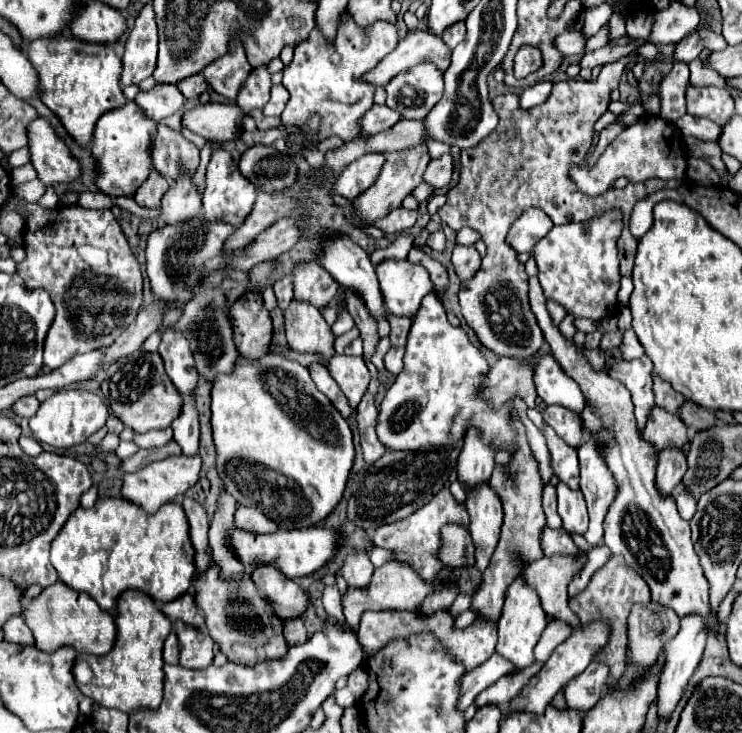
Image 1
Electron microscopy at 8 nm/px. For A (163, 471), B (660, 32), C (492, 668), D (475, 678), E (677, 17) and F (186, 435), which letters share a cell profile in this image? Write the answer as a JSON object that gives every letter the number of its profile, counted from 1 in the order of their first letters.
{"A":1,"B":2,"C":3,"D":3,"E":2,"F":4}

